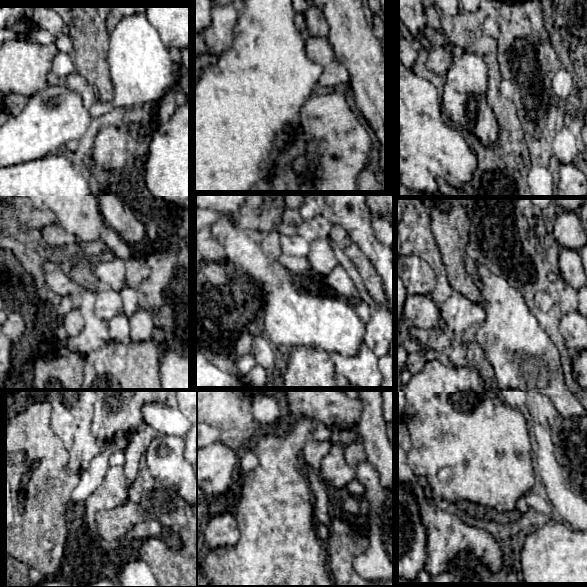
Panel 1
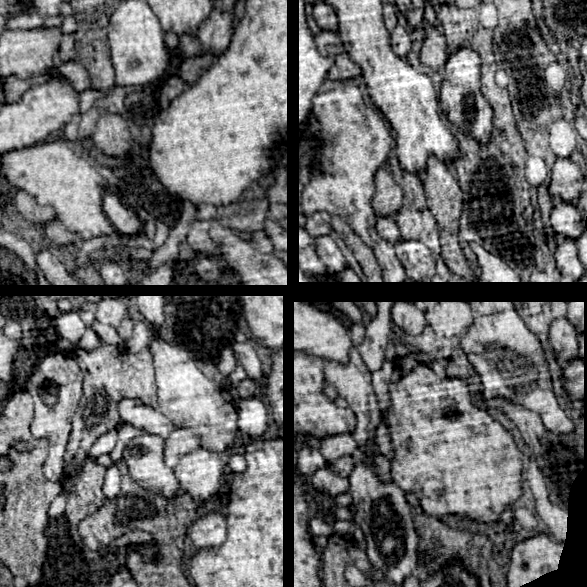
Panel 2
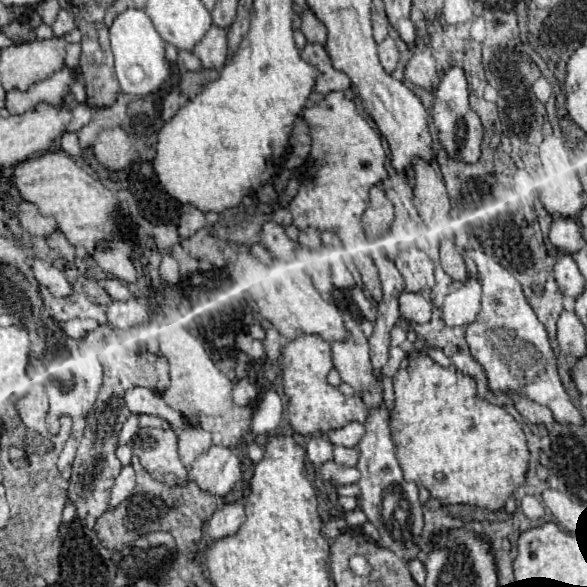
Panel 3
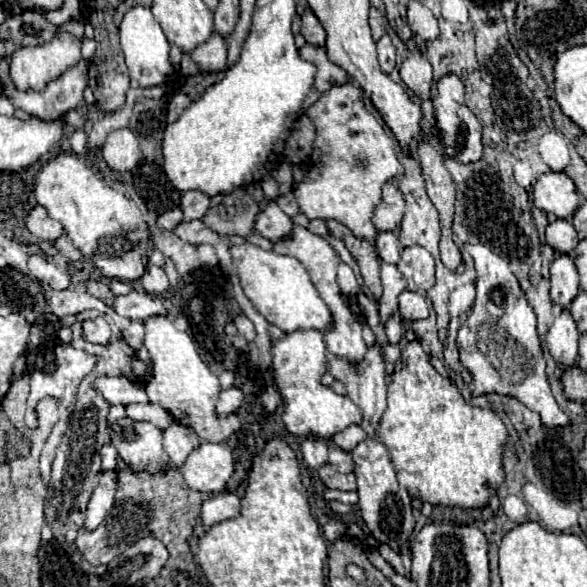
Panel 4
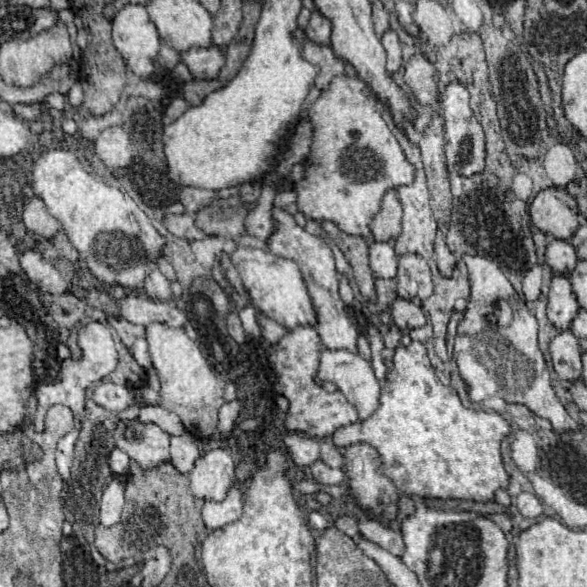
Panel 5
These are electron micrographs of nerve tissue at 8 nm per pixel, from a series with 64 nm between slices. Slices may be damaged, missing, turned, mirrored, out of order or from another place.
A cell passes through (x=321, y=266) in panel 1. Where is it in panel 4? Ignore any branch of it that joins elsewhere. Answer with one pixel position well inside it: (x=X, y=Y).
(x=347, y=281)

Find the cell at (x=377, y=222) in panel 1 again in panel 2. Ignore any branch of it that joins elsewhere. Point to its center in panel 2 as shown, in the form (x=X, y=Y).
(x=389, y=230)

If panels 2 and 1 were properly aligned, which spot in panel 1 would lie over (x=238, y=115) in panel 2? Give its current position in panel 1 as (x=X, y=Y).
(x=237, y=118)

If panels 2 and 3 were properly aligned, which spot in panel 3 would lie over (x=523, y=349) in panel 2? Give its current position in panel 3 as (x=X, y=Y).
(x=532, y=339)

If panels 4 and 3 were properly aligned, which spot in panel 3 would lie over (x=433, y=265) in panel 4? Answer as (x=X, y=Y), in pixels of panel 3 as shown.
(x=432, y=269)

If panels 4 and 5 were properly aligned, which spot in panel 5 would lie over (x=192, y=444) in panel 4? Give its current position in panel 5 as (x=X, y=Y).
(x=198, y=450)

